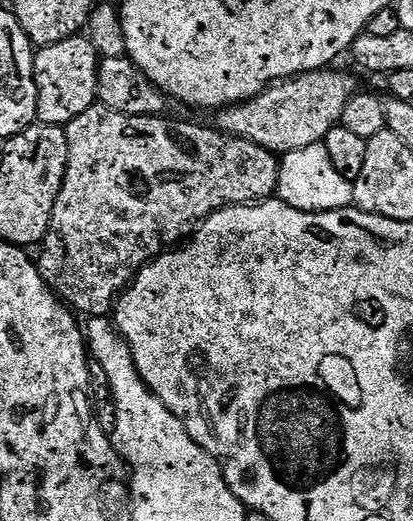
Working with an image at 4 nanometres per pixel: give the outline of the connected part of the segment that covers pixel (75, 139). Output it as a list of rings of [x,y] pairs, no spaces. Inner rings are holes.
[[[95,105],[65,126],[70,160],[50,231],[40,247],[42,256],[37,256],[36,262],[50,290],[75,312],[83,311],[83,316],[109,316],[112,304],[138,272],[151,259],[189,240],[214,211],[257,205],[277,192],[280,159],[275,152],[247,139],[224,135],[213,126],[173,123],[166,118],[125,115]]]

